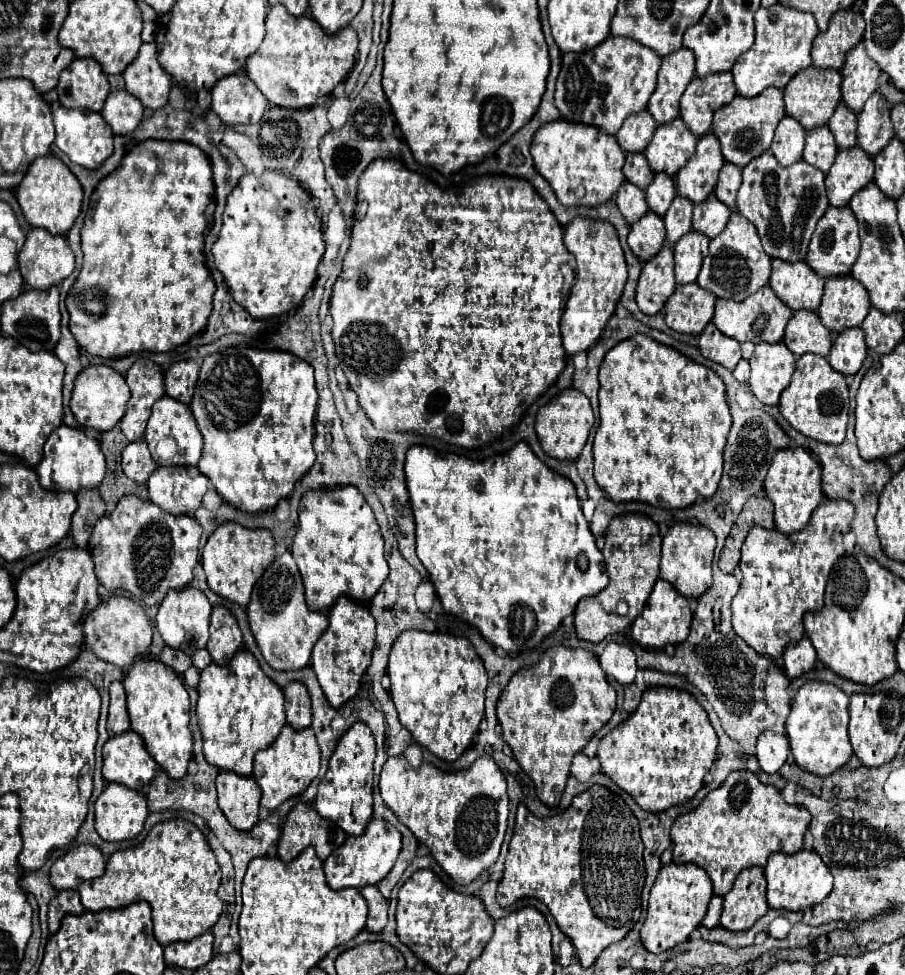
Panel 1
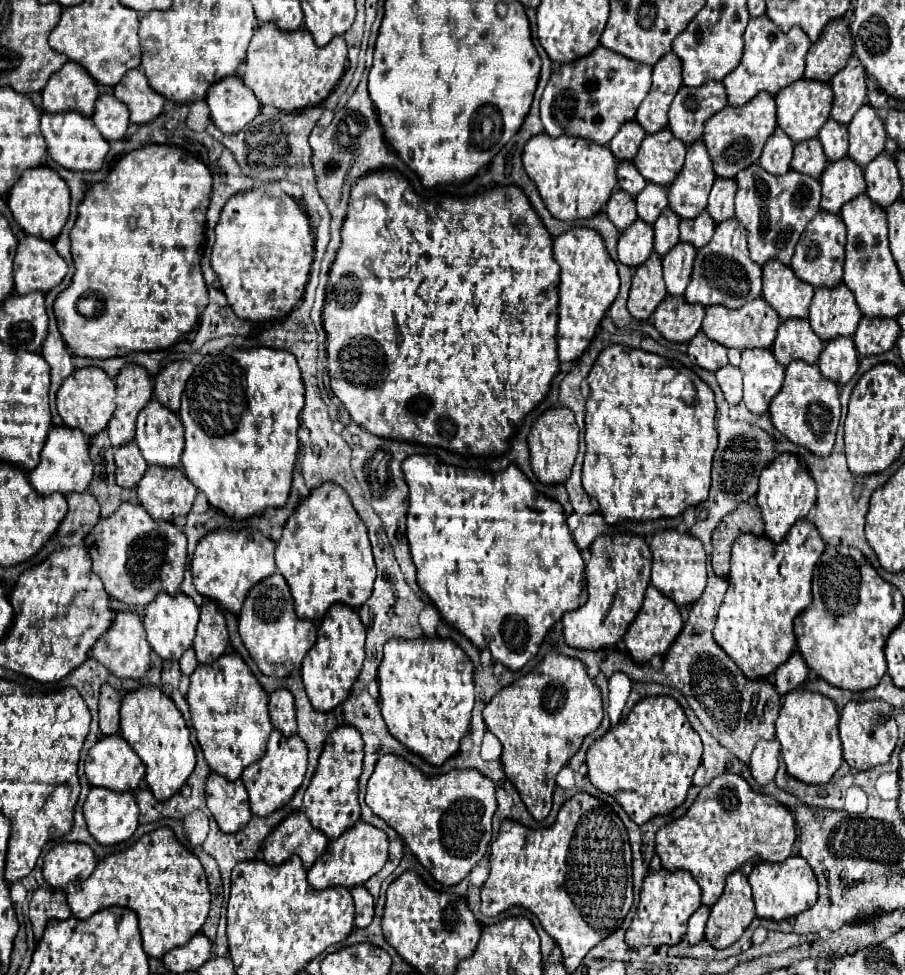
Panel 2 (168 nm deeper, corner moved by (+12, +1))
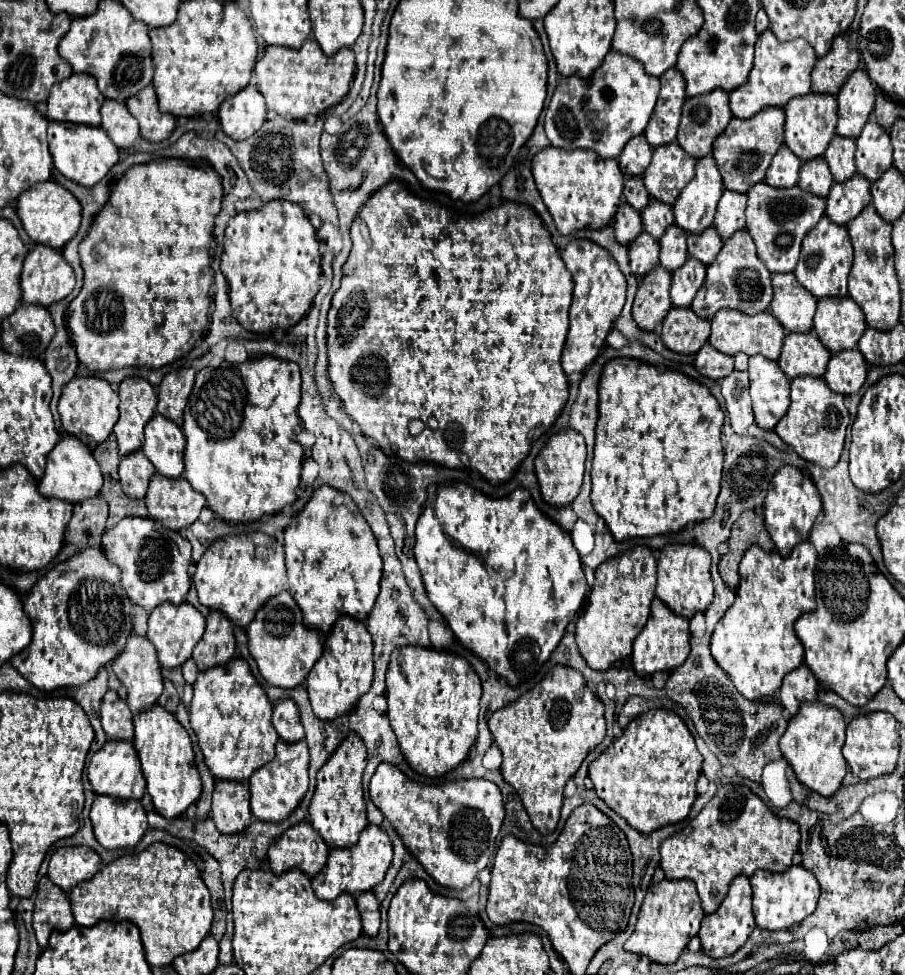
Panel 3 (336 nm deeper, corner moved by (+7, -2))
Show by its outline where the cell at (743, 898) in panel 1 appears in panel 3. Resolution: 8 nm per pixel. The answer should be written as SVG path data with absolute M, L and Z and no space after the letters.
M737 875L737 879L733 879L729 893L727 893L725 901L721 903L721 907L713 915L705 915L705 919L701 923L699 939L701 939L703 953L713 959L727 957L727 955L735 953L741 945L745 945L745 941L749 939L753 929L755 929L755 917L753 917L753 909L751 909L751 885L749 885L747 877Z

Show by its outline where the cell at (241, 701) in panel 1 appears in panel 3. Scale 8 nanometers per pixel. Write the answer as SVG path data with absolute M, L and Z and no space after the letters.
M233 657L225 665L201 671L193 687L195 695L189 705L191 727L197 733L209 771L217 779L247 781L255 769L269 763L275 755L279 735L271 725L273 703L241 657Z

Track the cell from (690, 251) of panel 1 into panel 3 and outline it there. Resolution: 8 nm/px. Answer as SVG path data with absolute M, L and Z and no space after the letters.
M689 257L685 265L671 273L671 301L675 307L689 307L697 289L703 285L705 279L705 265L697 263L697 259Z

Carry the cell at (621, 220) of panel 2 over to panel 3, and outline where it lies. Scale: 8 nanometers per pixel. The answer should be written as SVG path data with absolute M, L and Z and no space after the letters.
M623 203L615 215L615 237L621 245L629 245L629 241L633 241L641 231L643 231L643 223L641 223L641 215L637 209L629 207L627 203Z

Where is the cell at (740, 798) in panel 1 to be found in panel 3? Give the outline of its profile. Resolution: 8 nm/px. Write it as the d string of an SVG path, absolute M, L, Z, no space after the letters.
M723 785L717 795L701 809L701 813L690 821L682 831L661 843L661 869L667 879L691 879L697 885L701 905L705 913L715 913L723 903L729 885L735 875L753 875L757 869L785 871L791 867L791 859L799 849L799 825L785 817L777 817L749 787L745 785Z

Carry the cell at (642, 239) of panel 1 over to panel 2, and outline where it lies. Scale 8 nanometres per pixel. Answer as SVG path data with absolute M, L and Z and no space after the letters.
M636 220L618 238L618 258L626 266L640 266L654 250L654 230L652 226Z

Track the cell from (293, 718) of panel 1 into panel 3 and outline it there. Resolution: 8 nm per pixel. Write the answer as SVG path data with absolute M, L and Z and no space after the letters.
M291 699L277 701L273 707L273 727L277 729L279 737L283 741L301 741L305 737L301 719L299 719L299 709Z

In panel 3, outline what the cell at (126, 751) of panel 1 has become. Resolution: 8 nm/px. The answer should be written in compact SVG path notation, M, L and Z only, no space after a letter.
M107 741L105 747L101 747L101 751L91 757L87 775L93 785L93 791L99 795L111 795L119 799L141 799L145 793L145 777L131 741Z

